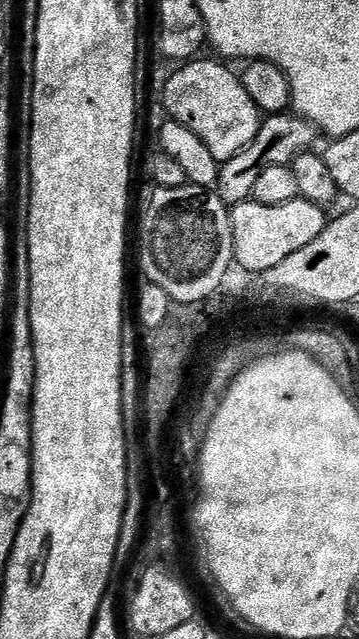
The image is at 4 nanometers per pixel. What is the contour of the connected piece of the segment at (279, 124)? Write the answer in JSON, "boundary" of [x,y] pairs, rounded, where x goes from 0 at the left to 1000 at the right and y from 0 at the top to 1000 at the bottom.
{"boundary":[[[794,174],[738,182],[727,188],[724,203],[713,216],[663,243],[652,243],[638,252],[616,257],[607,285],[610,307],[621,308],[638,322],[694,313],[708,299],[708,286],[719,286],[719,274],[730,274],[730,268],[741,261],[811,260],[825,247],[872,232],[869,219],[877,214],[886,214],[886,208],[869,191],[847,188],[833,180]]]}

